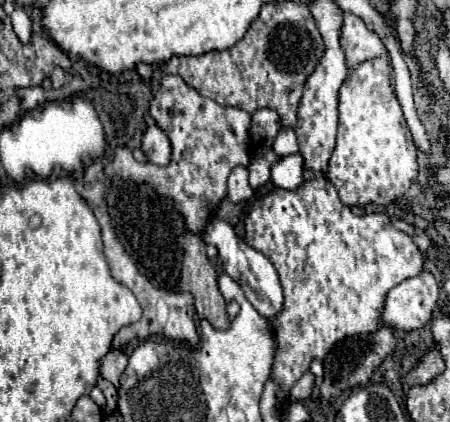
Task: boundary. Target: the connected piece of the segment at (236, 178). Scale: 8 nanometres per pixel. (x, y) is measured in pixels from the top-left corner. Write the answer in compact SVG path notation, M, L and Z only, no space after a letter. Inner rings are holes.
M236 166L228 178L228 200L230 202L246 202L254 196L254 190L248 184L248 168Z

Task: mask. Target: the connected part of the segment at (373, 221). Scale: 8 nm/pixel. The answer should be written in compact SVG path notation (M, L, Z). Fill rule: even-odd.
M322 176L306 180L306 184L294 192L276 188L260 198L246 216L246 242L274 264L284 288L284 308L272 320L278 344L272 376L282 386L282 402L288 398L288 388L308 372L312 358L324 360L330 348L346 336L378 332L386 294L402 280L418 276L424 266L422 252L414 240L396 230L384 212L354 216L350 208L340 202L336 188Z

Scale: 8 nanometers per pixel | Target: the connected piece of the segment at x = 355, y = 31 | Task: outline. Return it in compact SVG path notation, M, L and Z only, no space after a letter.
M352 12L344 14L344 26L342 26L342 48L346 52L348 68L370 60L378 56L388 56L388 50L382 42L382 38L366 28L364 20L354 16Z

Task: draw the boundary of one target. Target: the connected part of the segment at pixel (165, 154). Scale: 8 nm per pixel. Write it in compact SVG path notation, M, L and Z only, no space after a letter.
M150 124L144 132L142 138L142 150L146 154L146 158L156 164L156 166L164 166L170 164L170 156L172 156L172 146L170 140L166 136L164 130L160 130L156 124Z

